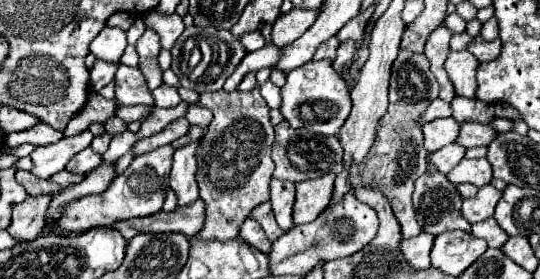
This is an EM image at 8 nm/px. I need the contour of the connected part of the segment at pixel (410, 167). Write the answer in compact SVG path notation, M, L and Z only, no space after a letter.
M399 48L399 56L393 62L391 80L389 80L389 108L385 116L379 120L379 124L383 126L377 132L375 146L371 148L365 162L353 164L349 172L351 188L361 188L361 186L377 188L389 200L397 220L401 222L401 230L405 238L417 236L421 232L411 202L413 184L417 176L421 176L427 170L427 150L423 146L423 130L419 120L421 114L431 104L431 100L435 100L437 96L439 96L439 84L433 72L429 70L429 60L425 58L425 54Z

